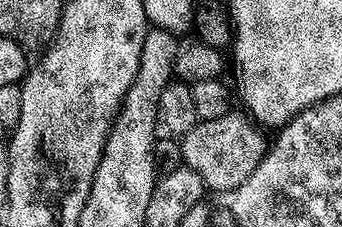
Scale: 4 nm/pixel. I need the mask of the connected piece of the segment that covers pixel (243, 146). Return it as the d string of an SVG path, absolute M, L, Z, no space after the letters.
M230 113L218 119L202 119L187 134L180 136L184 166L203 177L210 192L237 190L263 161L267 150L266 132L248 114Z

